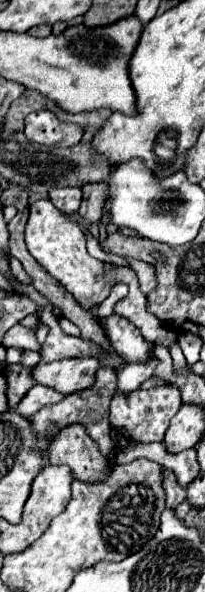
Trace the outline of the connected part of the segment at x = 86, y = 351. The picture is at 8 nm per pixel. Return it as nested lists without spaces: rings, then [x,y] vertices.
[[[47,305],[41,309],[41,323],[49,327],[49,335],[45,339],[45,343],[39,349],[41,361],[43,363],[51,363],[51,361],[59,361],[59,359],[67,359],[67,357],[95,357],[95,359],[105,359],[107,355],[91,341],[85,339],[77,339],[77,337],[69,337],[61,331],[57,317],[53,315],[53,307]]]

